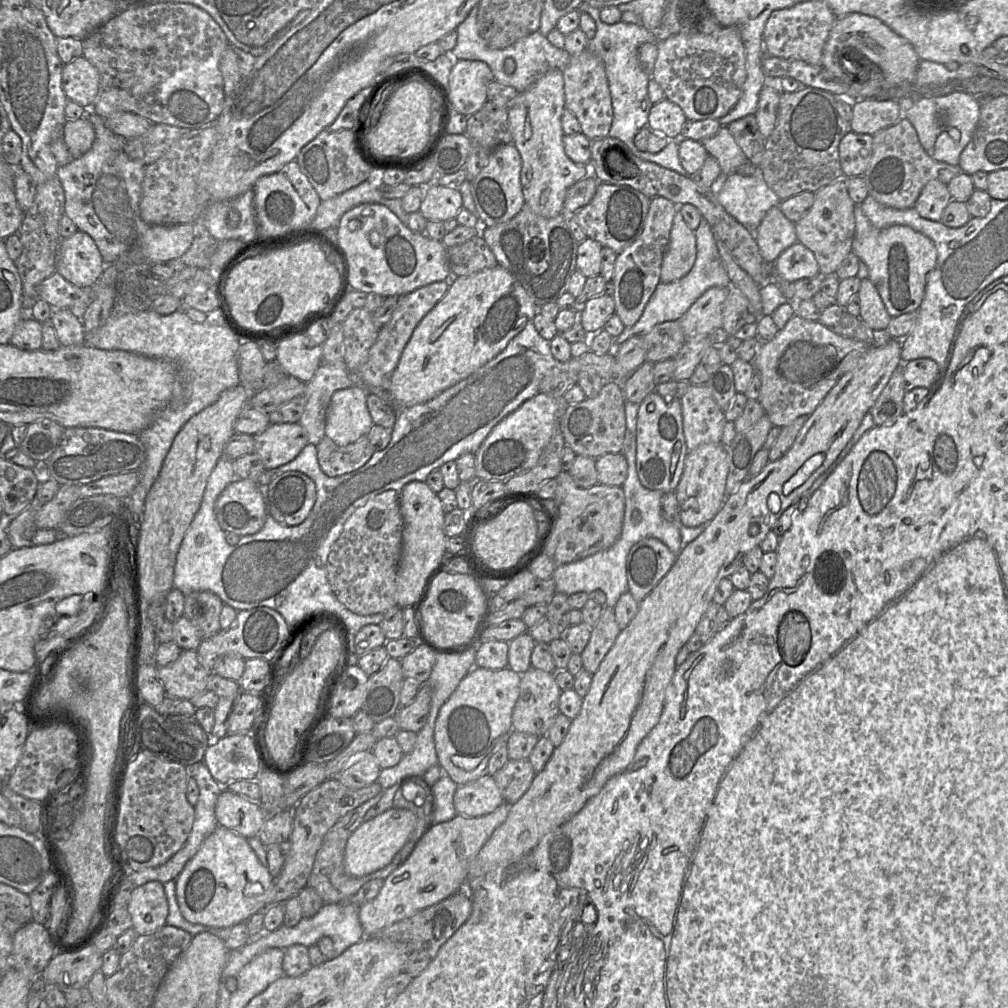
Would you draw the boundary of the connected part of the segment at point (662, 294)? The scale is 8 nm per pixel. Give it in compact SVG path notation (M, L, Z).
M705 218L695 230L697 255L694 266L689 273L683 278L671 283L659 283L650 297L640 319L631 327L625 327L623 332L614 338L614 345L619 345L634 335L644 335L649 332L655 325L667 322L677 321L680 319L710 288L730 287L731 282L724 264L721 260L716 240L713 236L710 224Z

